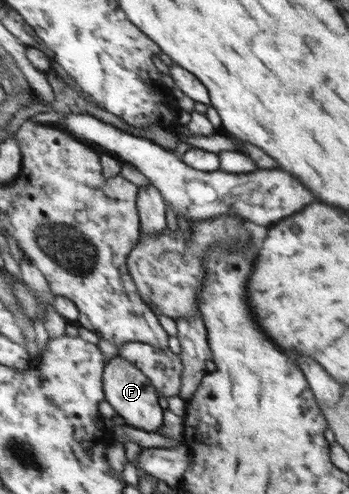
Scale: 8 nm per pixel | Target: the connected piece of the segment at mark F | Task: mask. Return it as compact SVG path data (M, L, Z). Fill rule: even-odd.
M116 355L105 366L103 389L105 400L115 409L118 416L129 426L144 430L148 433L158 433L164 425L164 408L160 406L159 391L152 384L143 370L140 370L128 359Z

